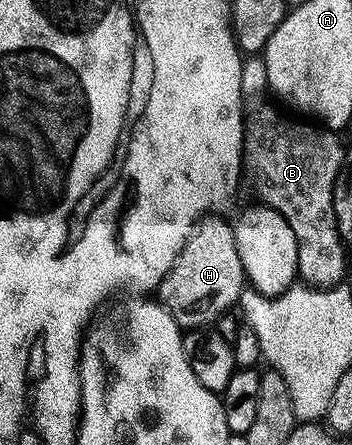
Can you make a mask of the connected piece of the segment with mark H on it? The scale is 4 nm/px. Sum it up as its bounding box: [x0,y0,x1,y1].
[157,215,245,331]

